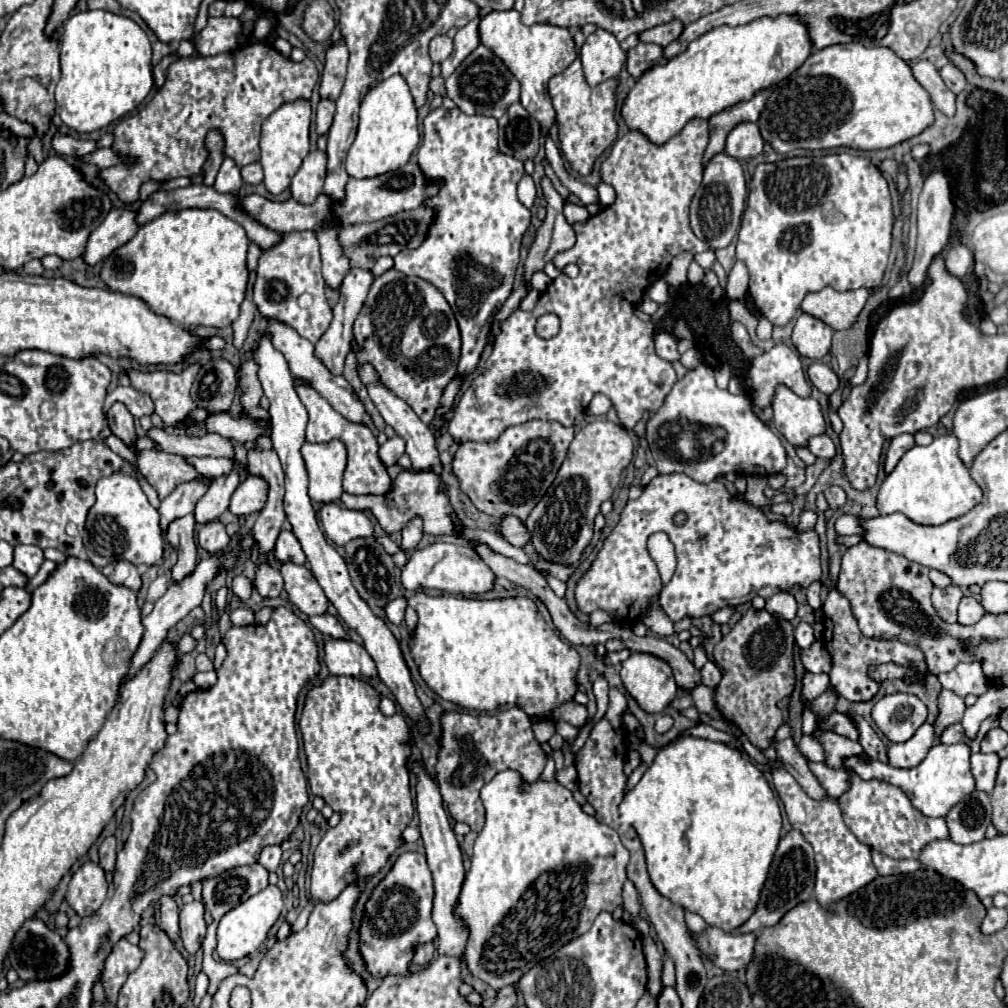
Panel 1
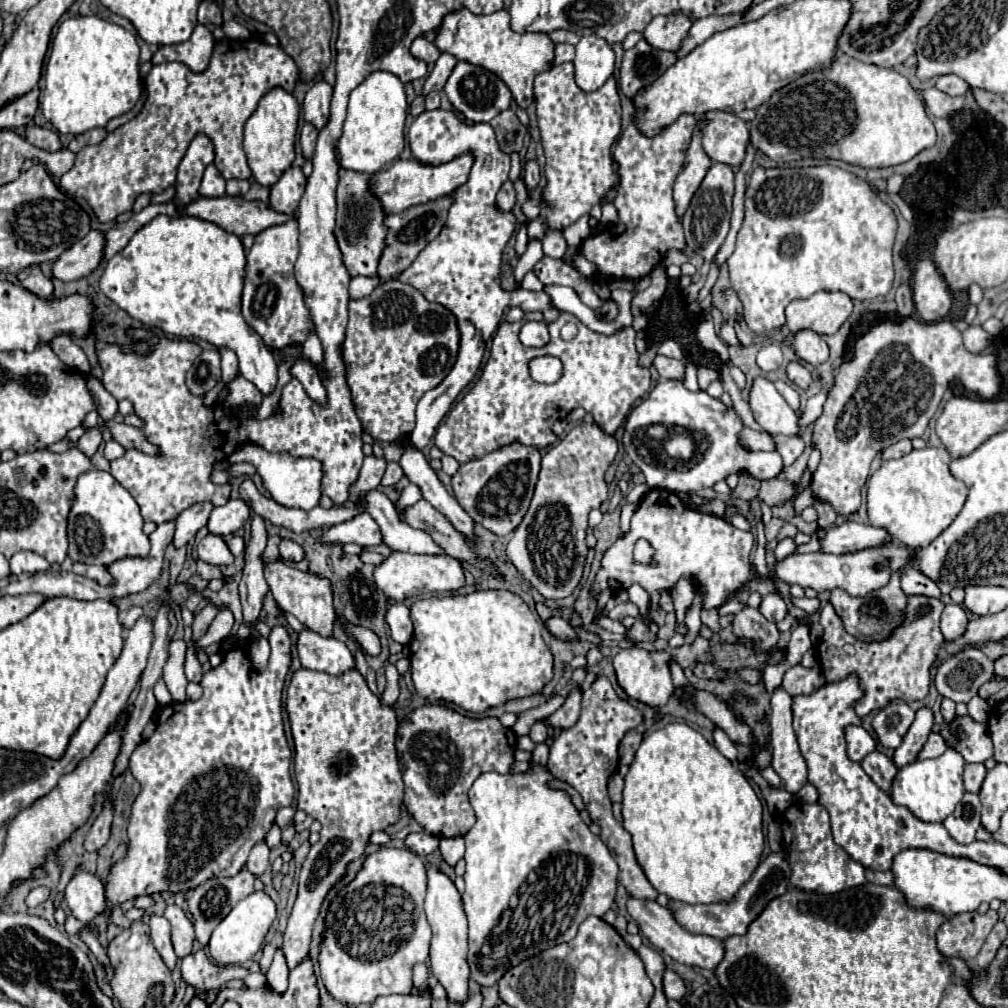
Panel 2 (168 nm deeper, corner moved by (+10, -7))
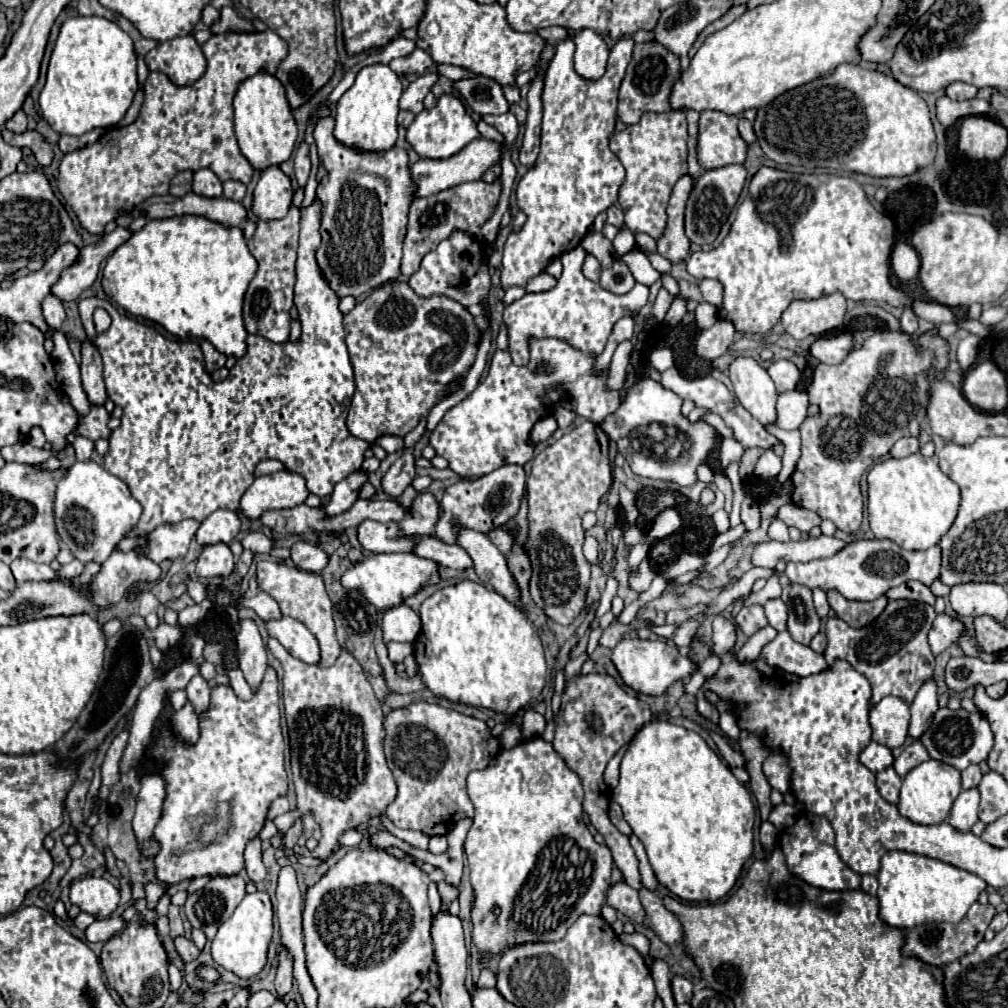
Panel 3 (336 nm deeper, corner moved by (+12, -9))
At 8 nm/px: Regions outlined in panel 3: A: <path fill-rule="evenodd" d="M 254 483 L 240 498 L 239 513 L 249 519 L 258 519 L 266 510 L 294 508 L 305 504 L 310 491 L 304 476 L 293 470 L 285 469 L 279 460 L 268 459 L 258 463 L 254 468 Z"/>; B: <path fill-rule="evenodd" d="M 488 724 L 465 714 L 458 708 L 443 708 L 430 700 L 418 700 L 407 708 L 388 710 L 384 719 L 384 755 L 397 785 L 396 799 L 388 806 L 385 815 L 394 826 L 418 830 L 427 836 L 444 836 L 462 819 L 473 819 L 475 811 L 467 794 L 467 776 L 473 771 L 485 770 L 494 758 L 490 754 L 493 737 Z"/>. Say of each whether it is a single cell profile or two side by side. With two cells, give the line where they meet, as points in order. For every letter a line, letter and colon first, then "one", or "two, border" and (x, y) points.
A: two, border (284, 469), (260, 474), (255, 477)
B: one

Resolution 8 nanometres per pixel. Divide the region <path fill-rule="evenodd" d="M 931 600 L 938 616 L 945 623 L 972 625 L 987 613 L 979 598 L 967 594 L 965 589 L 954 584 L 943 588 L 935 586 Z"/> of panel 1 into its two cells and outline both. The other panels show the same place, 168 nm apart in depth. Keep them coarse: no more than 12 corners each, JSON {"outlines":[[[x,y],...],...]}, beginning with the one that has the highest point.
{"outlines":[[[958,585],[934,587],[931,600],[945,623],[957,622],[966,596]],[[967,594],[957,611],[957,622],[972,625],[987,612],[981,600]]]}

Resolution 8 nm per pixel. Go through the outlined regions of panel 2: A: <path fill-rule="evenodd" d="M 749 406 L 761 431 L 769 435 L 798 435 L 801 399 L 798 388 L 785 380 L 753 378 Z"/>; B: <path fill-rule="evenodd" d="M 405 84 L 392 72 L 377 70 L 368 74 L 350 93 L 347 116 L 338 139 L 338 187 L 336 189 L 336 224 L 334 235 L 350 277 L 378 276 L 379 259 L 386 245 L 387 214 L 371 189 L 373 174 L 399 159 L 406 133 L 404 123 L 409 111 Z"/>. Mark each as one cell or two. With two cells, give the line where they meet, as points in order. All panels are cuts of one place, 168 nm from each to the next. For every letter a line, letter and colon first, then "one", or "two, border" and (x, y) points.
A: two, border (773, 381), (772, 383), (777, 392), (798, 413)
B: two, border (339, 165), (355, 172), (365, 172), (372, 175)

